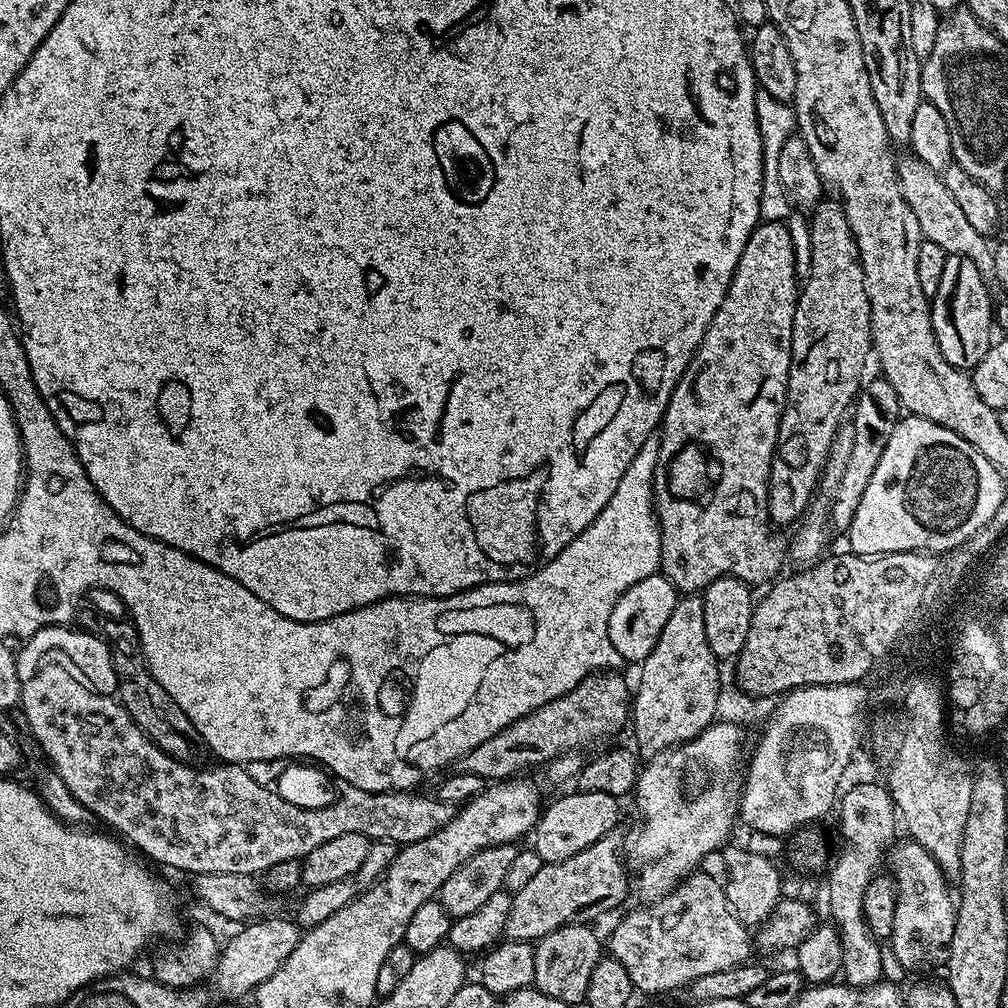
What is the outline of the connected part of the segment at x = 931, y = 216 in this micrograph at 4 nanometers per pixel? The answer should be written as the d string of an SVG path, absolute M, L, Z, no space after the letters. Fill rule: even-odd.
M905 154L904 157L896 160L896 177L910 210L914 210L914 218L918 218L921 235L937 243L948 255L970 258L984 280L993 281L995 279L994 251L991 243L987 237L978 234L974 226L967 221L967 217L963 216L958 202L954 200L950 190L946 189L943 177L911 154Z

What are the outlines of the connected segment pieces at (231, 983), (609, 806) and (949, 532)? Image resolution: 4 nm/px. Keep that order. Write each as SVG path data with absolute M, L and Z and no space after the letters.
M269 915L267 918L257 918L251 922L245 923L244 928L237 936L232 936L228 940L228 945L219 949L214 975L211 977L210 984L216 987L216 992L224 1000L236 1000L239 996L255 993L256 988L290 954L294 954L294 946L298 946L302 935L302 929L295 919L284 916Z
M572 790L569 796L560 796L552 805L545 807L540 820L530 836L531 847L542 857L545 864L566 862L566 858L574 858L578 850L586 850L586 846L594 846L604 836L613 831L612 827L620 820L621 801L610 794L594 794Z
M905 415L894 426L890 442L878 461L866 494L858 502L858 514L850 522L846 539L858 556L885 556L888 552L927 552L945 554L966 542L976 531L997 519L996 511L1004 504L1005 477L966 438L946 430L946 426L926 418Z

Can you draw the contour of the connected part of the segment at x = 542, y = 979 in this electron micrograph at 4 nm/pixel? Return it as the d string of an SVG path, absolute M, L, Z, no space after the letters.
M567 924L543 936L535 945L534 987L550 998L558 998L570 1006L583 1005L590 986L590 976L602 957L602 940L596 937L595 927L588 924Z

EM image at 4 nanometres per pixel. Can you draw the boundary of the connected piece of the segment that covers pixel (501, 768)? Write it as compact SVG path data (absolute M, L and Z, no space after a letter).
M616 670L594 672L565 696L518 718L454 761L450 768L458 774L478 774L486 782L504 782L515 777L523 768L547 766L554 758L567 752L584 750L595 740L604 740L620 732L630 720L630 684Z

